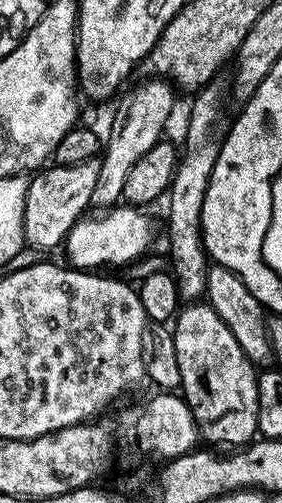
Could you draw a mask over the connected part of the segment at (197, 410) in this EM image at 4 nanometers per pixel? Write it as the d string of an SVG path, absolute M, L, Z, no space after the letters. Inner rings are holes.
M206 303L184 304L173 318L173 347L177 347L177 367L181 367L181 396L193 411L200 438L211 447L242 447L251 444L259 427L257 369L251 364L245 351L241 351L237 339L233 339L233 331L229 331L229 327L221 323L221 315L217 315L217 311L213 311L213 307Z

